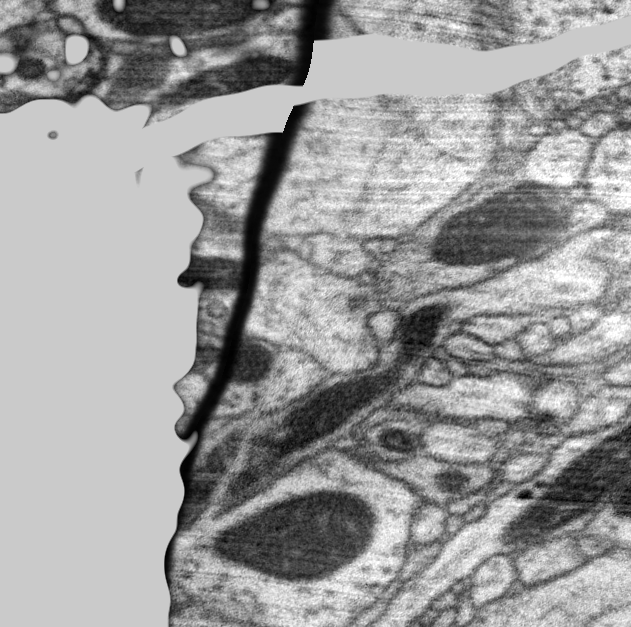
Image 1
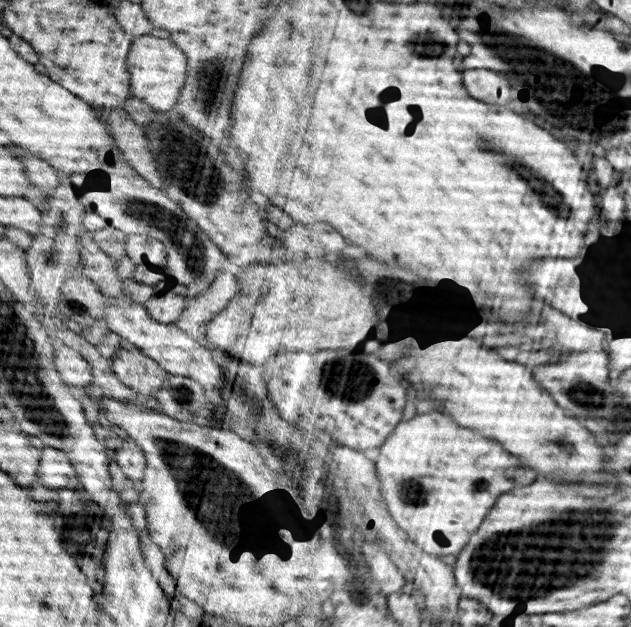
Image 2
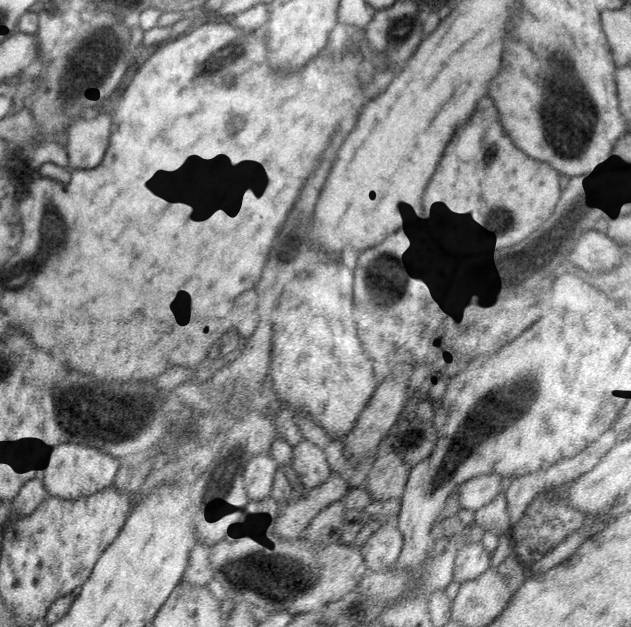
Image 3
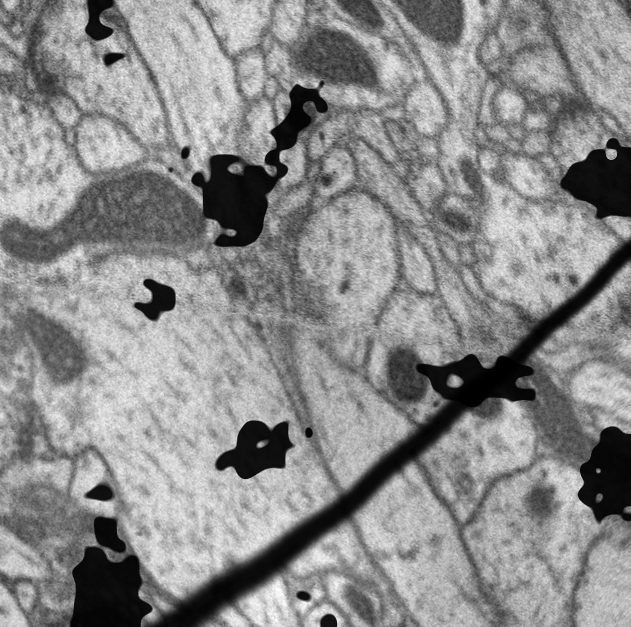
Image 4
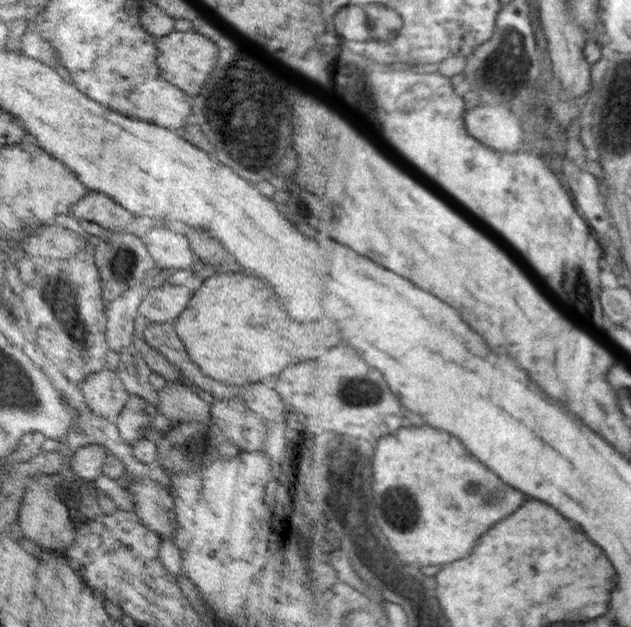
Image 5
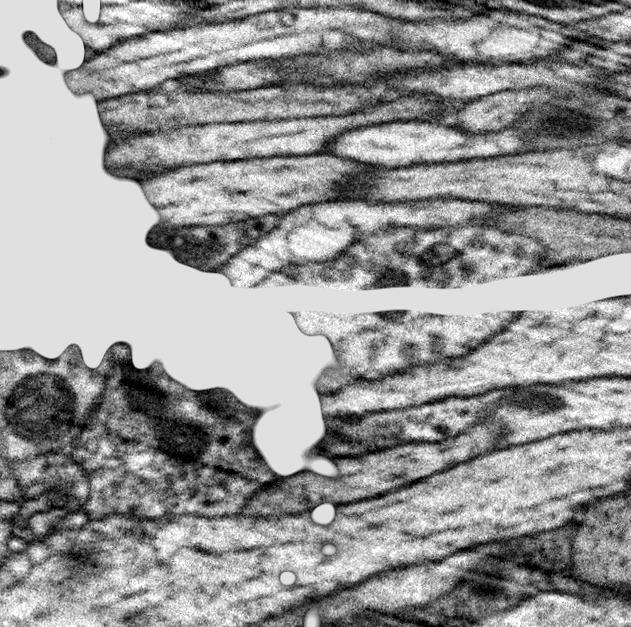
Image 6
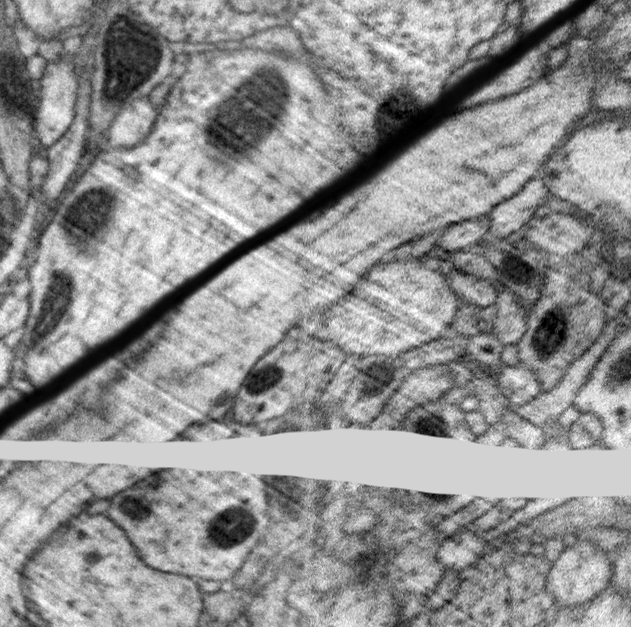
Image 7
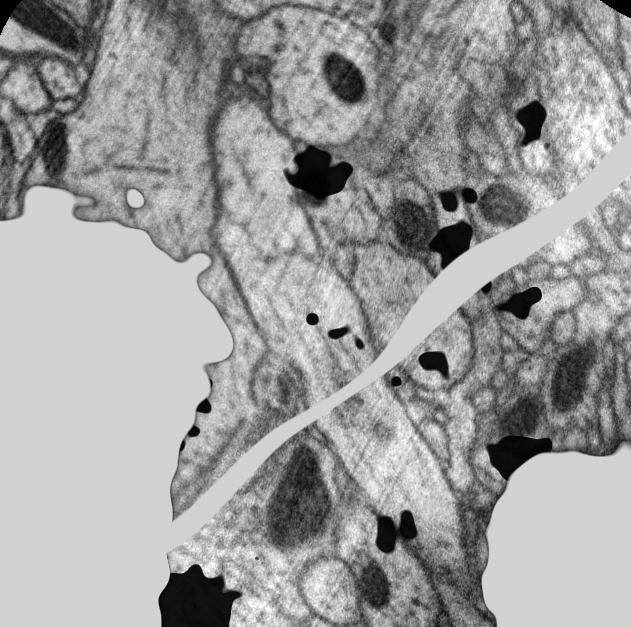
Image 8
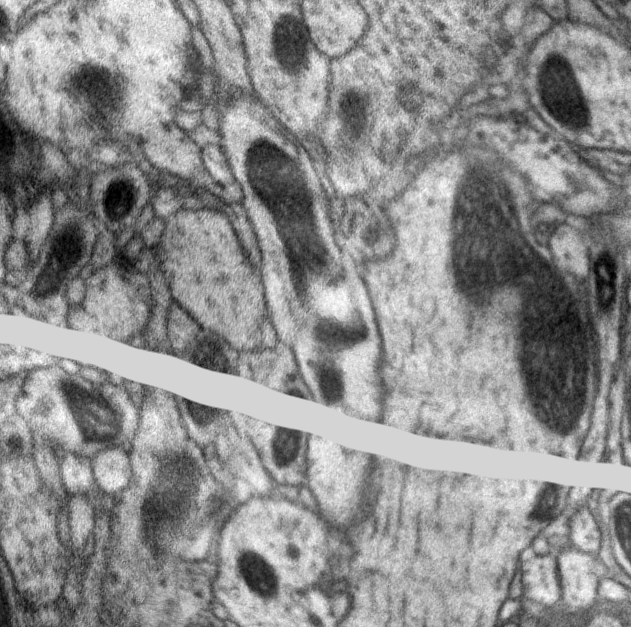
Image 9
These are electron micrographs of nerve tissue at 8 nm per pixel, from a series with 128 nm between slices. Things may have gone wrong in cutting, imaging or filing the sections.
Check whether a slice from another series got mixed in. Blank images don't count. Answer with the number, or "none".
6

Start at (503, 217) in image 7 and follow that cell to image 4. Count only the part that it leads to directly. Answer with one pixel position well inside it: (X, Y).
(252, 72)

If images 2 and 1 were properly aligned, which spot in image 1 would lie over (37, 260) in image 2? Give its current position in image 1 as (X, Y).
(591, 399)

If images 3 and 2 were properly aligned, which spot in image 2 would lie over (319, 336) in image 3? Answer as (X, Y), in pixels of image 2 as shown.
(292, 318)

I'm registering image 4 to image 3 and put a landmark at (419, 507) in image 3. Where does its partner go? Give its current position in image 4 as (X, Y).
(450, 143)

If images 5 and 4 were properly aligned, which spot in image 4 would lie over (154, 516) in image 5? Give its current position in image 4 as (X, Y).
(555, 191)

